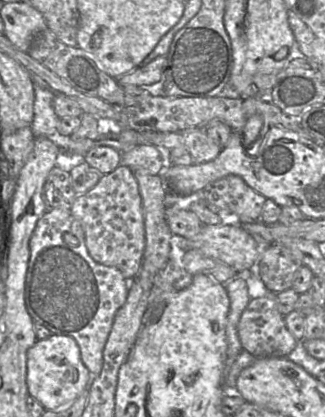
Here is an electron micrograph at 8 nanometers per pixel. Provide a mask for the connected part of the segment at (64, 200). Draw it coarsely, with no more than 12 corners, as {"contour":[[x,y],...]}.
{"contour":[[54,167],[45,182],[47,209],[69,209],[78,197],[70,171]]}

